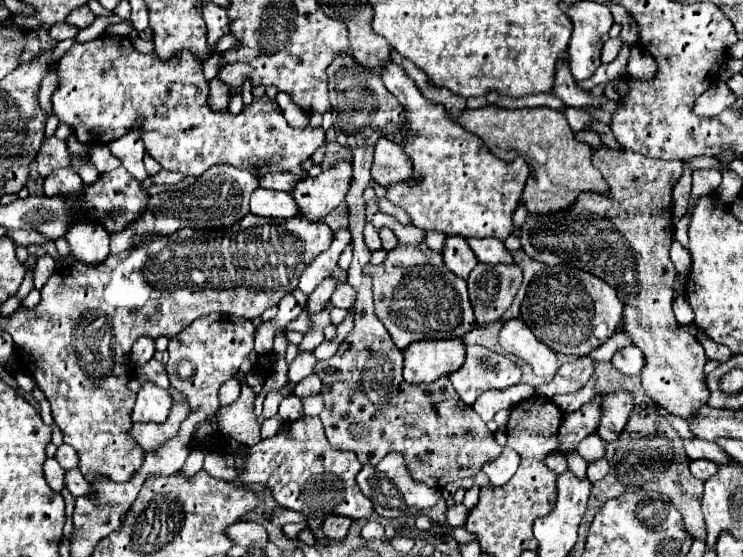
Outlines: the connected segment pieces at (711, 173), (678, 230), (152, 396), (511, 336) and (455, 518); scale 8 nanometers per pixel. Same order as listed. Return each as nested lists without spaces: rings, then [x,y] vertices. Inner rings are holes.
[[[715,168],[695,170],[693,172],[693,190],[691,190],[691,196],[689,196],[689,206],[691,206],[691,202],[695,202],[693,198],[715,192],[719,188],[719,184],[721,184],[721,172],[719,170],[715,170]]]
[[[687,214],[675,224],[675,240],[677,240],[679,244],[683,244],[685,248],[687,248],[687,224],[689,224]]]
[[[143,382],[135,408],[133,408],[133,422],[165,422],[171,408],[171,394],[163,388],[157,388],[155,384]]]
[[[521,318],[503,322],[499,332],[499,344],[507,354],[513,354],[533,366],[537,376],[551,376],[557,372],[555,352],[541,344]]]
[[[453,504],[449,506],[447,510],[447,524],[451,528],[459,528],[459,526],[465,526],[465,516],[469,514],[469,510],[465,508],[465,504]]]

